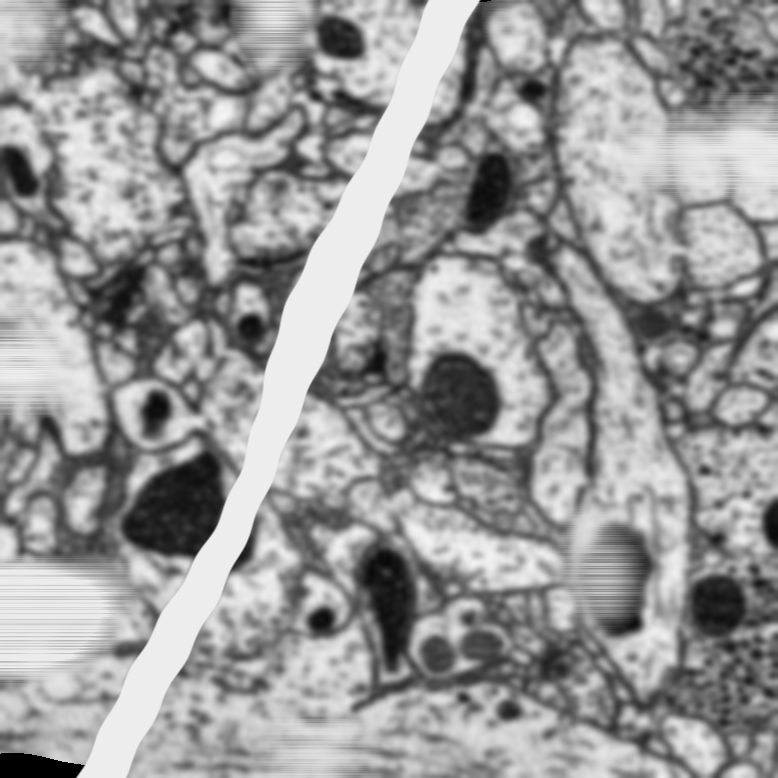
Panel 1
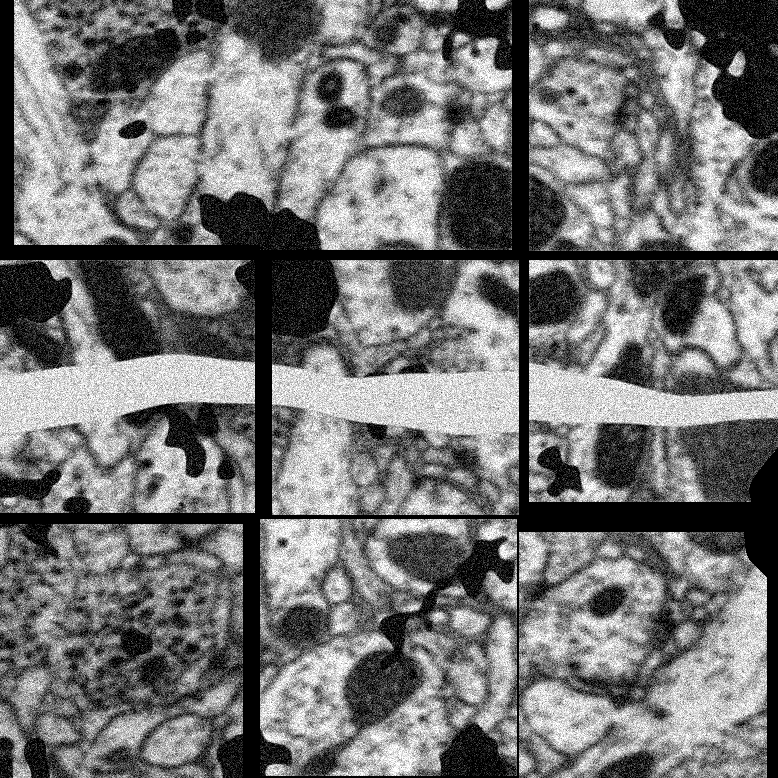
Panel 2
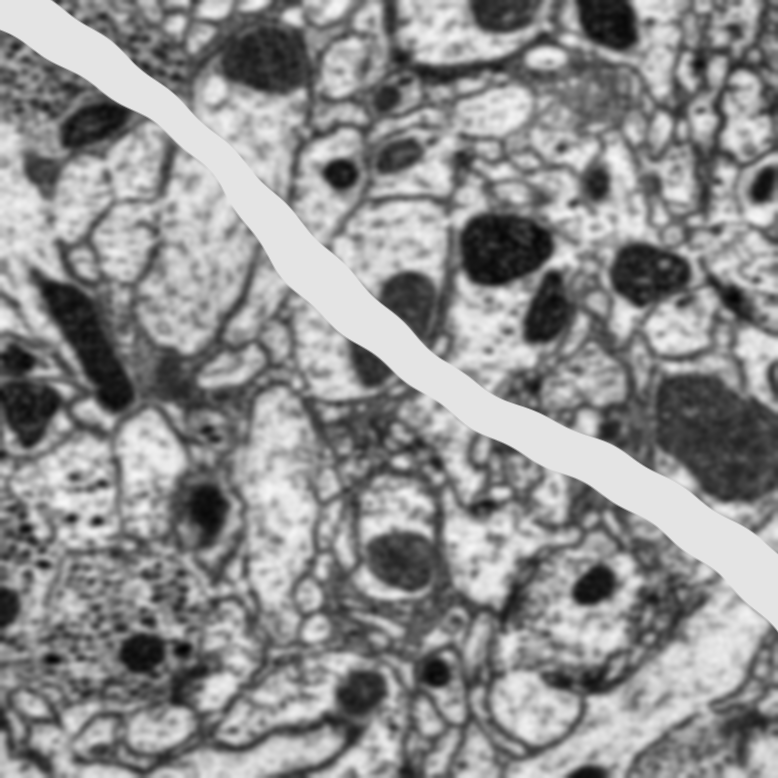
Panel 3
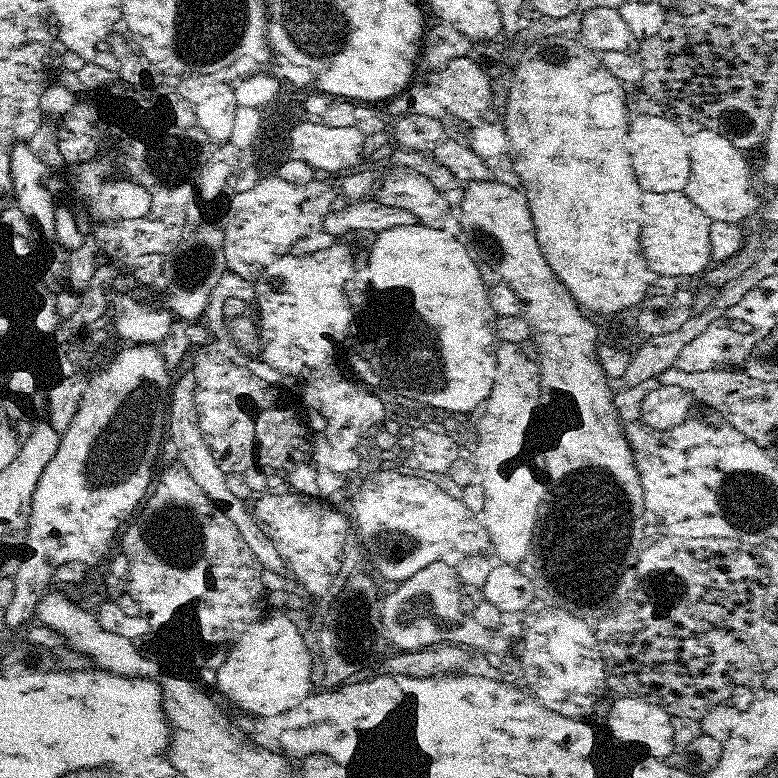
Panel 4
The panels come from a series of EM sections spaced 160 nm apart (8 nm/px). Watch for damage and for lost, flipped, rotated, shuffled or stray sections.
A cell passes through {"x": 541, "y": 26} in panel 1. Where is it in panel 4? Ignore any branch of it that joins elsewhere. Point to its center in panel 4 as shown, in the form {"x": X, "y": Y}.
{"x": 470, "y": 5}

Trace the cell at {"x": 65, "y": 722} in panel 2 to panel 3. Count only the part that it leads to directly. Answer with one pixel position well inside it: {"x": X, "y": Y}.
{"x": 32, "y": 704}

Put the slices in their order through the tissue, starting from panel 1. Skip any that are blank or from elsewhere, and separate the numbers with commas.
1, 4, 3, 2

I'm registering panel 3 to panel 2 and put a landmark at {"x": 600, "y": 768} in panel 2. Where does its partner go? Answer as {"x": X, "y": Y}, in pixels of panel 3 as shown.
{"x": 588, "y": 761}

